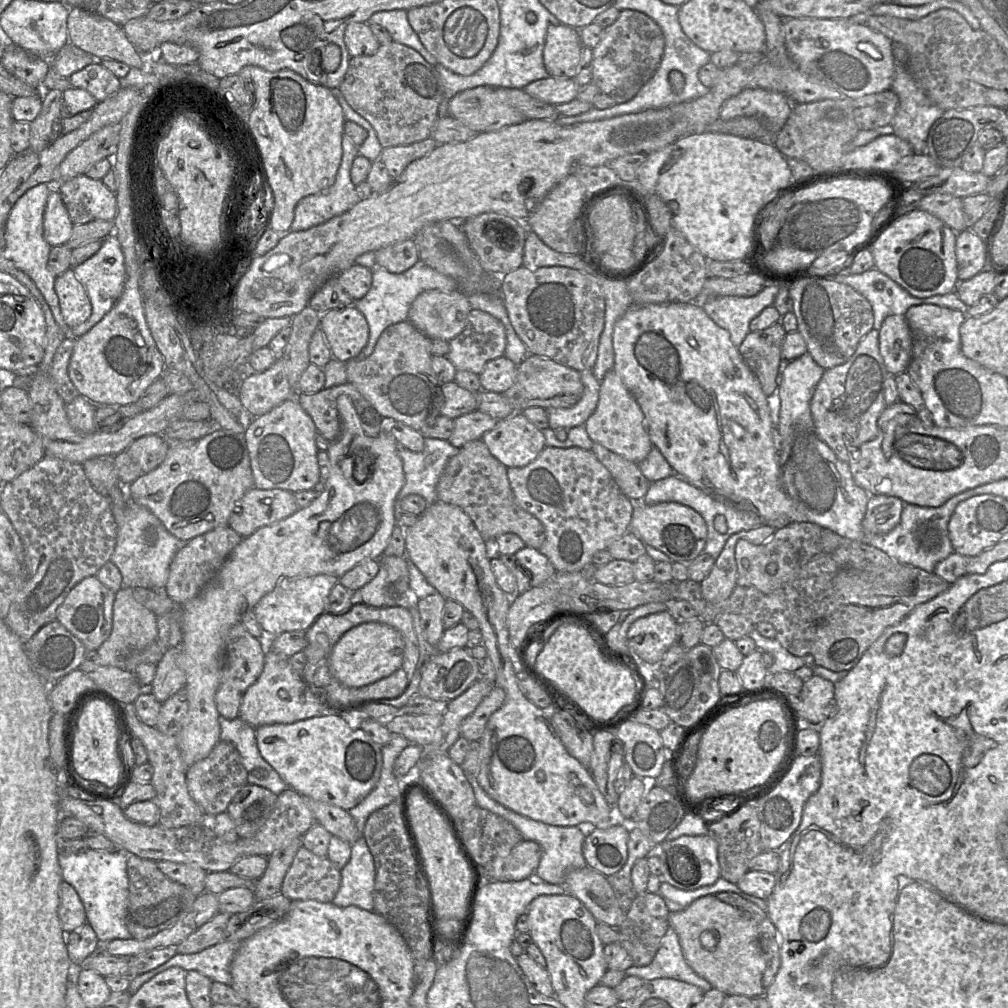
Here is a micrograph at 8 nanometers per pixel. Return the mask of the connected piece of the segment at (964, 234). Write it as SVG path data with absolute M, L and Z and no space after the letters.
M971 228L957 233L956 258L960 281L966 281L983 271L985 264L983 240Z

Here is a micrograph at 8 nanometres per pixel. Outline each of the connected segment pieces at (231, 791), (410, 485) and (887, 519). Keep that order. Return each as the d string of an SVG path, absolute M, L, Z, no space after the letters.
M219 741L206 758L197 761L188 768L186 784L189 794L205 815L214 817L227 812L234 796L248 783L247 776L248 772L244 768L235 746L227 741Z
M425 437L424 448L420 452L412 452L404 447L399 446L398 454L403 464L405 483L397 494L394 502L394 517L396 519L396 525L403 512L401 508L401 501L405 496L409 494L417 494L425 499L427 505L431 505L438 501L436 485L438 483L439 477L448 460L458 452L459 448L451 445L448 440L431 437Z
M870 496L862 520L863 531L871 535L887 534L899 523L903 507L904 502L897 497Z

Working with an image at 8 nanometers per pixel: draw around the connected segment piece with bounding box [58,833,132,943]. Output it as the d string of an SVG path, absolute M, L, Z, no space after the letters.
M58 833L58 861L59 861L59 865L61 868L61 872L62 872L62 879L63 881L69 883L70 885L72 885L74 887L74 889L76 890L77 894L79 895L83 906L85 908L85 913L86 913L86 919L87 919L87 923L89 925L91 925L91 927L93 928L93 930L96 933L96 936L98 938L98 940L101 942L108 942L114 939L131 939L132 936L127 928L126 925L126 915L127 915L127 905L128 905L128 896L129 896L129 881L128 881L128 874L127 874L127 859L128 856L130 854L127 854L126 852L124 852L123 850L119 849L117 851L114 852L108 852L108 851L100 851L100 850L94 850L94 849L88 849L82 853L77 853L77 854L67 854L67 853L62 853L63 850L63 843L65 841L68 841L66 839L61 839L59 837L59 833Z

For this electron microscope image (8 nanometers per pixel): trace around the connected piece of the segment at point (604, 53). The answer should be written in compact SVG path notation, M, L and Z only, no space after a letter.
M621 10L616 21L603 29L600 42L592 48L591 83L615 103L627 102L653 77L664 47L663 31L651 17L637 10Z

